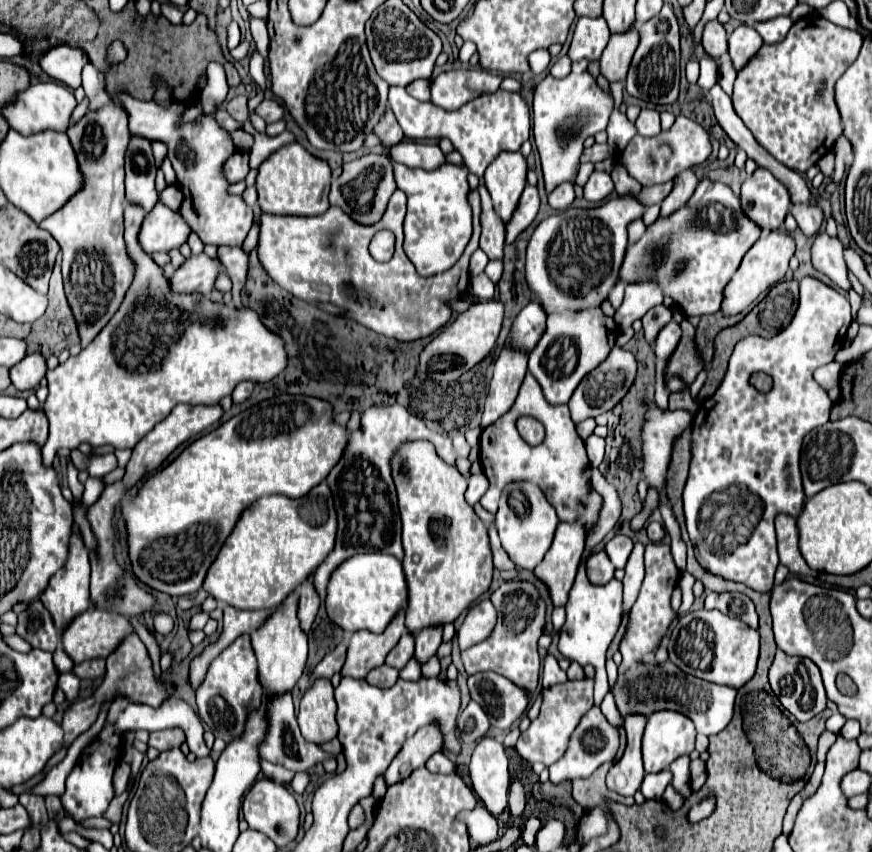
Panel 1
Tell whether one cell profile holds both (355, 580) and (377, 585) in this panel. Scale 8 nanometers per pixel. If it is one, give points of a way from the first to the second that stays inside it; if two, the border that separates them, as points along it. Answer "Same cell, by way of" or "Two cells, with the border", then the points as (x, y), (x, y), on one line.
Same cell, by way of (366, 581)

